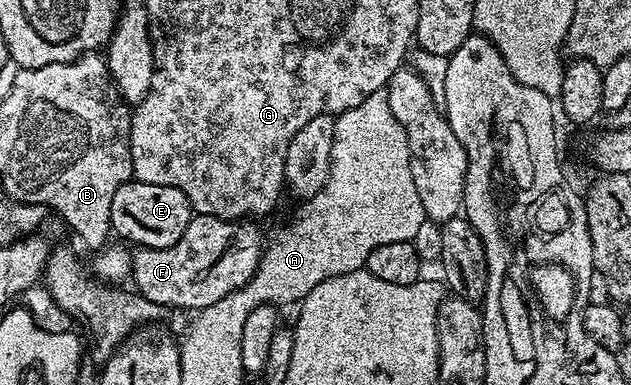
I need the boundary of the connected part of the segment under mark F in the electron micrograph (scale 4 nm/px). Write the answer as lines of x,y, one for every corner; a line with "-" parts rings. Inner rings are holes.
194,215
187,226
183,238
175,242
170,248
142,248
133,252
132,283
136,291
146,296
151,302
169,308
189,308
193,304
193,291
197,283
216,266
226,259
231,245
234,243
233,235
238,225
232,220
221,220
217,216

